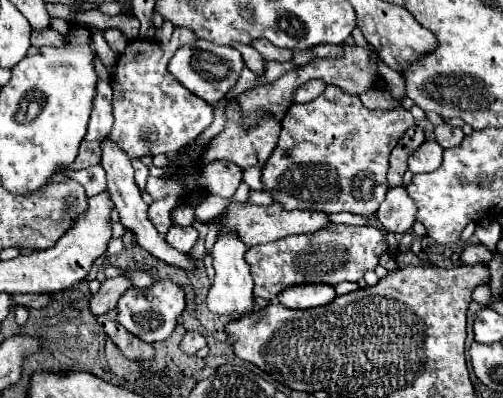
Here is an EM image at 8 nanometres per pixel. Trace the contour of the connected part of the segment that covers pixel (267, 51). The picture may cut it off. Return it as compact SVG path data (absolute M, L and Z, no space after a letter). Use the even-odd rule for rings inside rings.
M256 39L256 43L250 43L264 59L272 59L272 61L290 61L292 59L292 51L284 51L278 47L272 47L272 43L268 43L266 39Z

